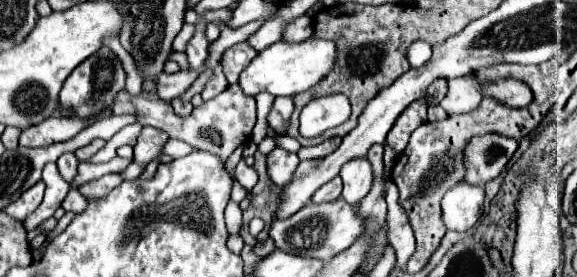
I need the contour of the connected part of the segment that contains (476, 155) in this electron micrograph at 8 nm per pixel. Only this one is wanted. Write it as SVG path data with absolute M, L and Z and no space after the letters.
M484 134L472 138L468 148L464 150L466 164L466 182L472 186L484 186L506 168L510 158L514 156L518 142L512 138L504 138L498 134Z

